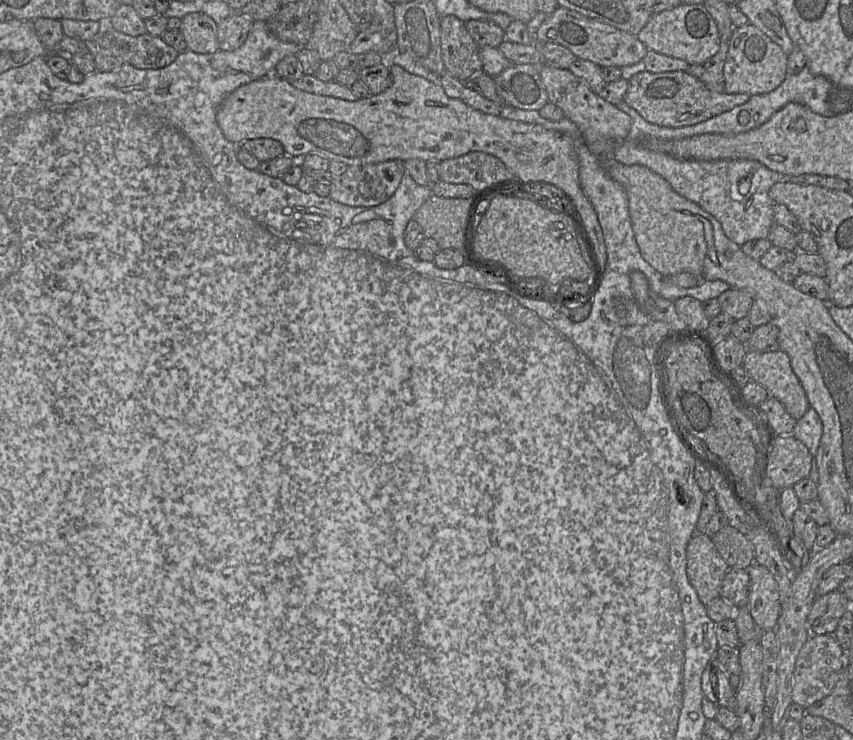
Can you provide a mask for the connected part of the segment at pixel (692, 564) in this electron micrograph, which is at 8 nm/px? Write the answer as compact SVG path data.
M695 533L686 550L687 574L700 601L707 605L720 597L720 586L730 568L710 536Z

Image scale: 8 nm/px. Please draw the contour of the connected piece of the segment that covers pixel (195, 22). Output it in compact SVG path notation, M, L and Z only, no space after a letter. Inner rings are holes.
M195 12L182 19L180 33L189 50L201 54L211 54L220 49L217 29L217 23L210 16Z

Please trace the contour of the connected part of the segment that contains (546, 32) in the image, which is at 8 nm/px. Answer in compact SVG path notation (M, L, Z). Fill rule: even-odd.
M560 6L552 14L547 15L534 36L542 42L564 46L578 58L591 61L600 67L622 68L634 65L643 60L648 51L637 36Z

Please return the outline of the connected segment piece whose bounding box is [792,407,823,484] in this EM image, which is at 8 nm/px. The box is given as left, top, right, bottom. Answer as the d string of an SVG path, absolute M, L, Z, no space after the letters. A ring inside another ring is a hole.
M809 407L805 414L796 421L792 436L802 442L808 449L812 461L809 479L817 484L819 479L816 455L823 432L821 419L817 412Z

